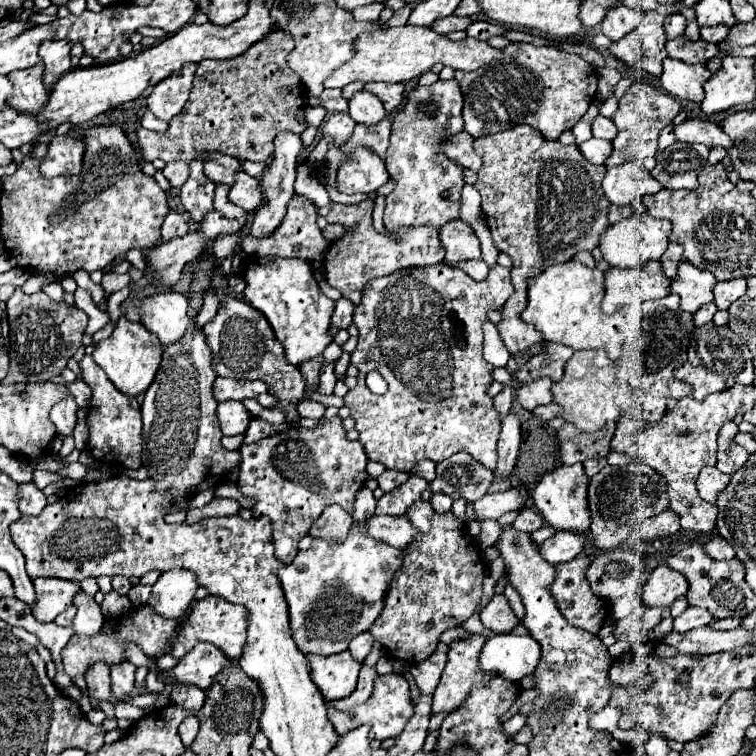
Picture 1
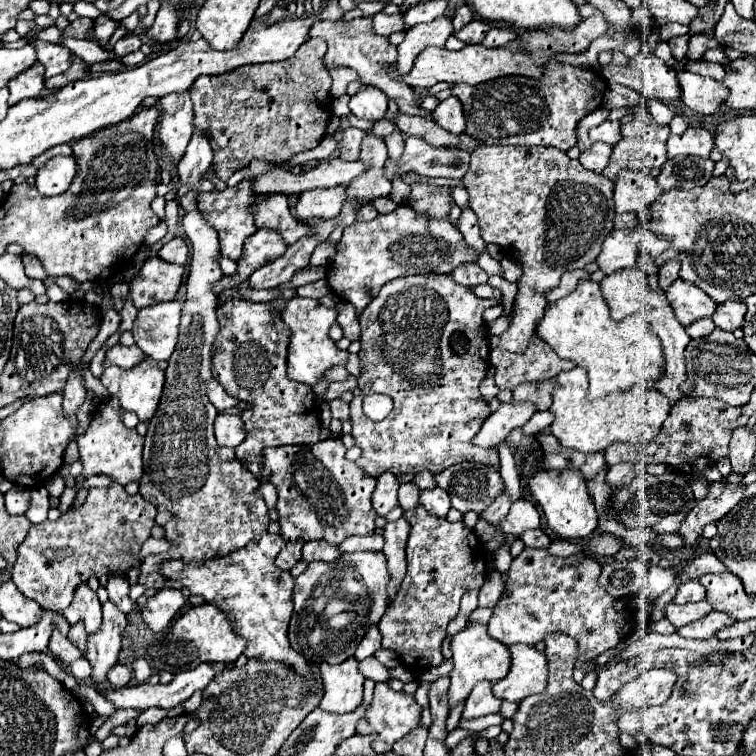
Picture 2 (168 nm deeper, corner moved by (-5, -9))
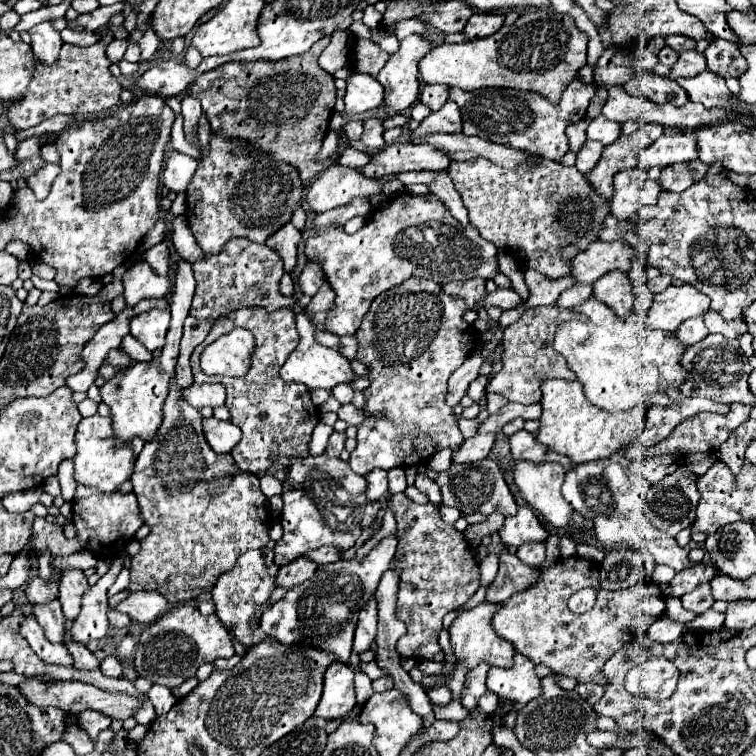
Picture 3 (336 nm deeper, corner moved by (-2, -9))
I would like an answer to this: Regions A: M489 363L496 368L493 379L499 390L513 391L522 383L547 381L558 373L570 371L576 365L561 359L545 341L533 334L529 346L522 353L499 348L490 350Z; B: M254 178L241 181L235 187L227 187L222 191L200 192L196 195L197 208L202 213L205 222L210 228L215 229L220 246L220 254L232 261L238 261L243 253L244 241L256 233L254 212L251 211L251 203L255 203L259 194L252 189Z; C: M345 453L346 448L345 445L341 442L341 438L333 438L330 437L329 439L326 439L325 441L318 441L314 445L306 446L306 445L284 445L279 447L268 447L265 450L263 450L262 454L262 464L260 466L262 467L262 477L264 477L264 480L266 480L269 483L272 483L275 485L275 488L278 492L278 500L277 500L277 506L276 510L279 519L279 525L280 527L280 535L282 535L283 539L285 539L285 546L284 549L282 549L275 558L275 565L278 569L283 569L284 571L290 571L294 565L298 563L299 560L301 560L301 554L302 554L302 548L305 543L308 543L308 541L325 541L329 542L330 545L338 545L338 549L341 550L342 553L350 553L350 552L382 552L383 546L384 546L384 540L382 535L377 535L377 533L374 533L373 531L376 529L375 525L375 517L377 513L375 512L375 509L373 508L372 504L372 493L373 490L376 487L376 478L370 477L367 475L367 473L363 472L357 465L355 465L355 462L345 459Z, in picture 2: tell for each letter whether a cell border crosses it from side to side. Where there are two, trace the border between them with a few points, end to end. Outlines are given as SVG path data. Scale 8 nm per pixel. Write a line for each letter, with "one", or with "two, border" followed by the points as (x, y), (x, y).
A: one
B: one
C: two, border (373, 533), (348, 536), (338, 546)

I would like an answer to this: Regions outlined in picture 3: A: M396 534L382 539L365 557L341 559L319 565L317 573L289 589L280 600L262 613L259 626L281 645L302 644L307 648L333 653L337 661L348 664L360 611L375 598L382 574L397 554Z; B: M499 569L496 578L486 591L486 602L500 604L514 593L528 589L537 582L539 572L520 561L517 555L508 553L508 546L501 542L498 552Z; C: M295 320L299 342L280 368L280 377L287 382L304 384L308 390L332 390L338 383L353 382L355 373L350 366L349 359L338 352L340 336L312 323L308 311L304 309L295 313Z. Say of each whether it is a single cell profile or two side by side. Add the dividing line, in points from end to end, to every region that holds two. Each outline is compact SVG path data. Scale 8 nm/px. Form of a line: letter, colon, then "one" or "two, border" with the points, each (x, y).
A: one
B: one
C: two, border (321, 328), (315, 334), (315, 338), (322, 344), (337, 351)

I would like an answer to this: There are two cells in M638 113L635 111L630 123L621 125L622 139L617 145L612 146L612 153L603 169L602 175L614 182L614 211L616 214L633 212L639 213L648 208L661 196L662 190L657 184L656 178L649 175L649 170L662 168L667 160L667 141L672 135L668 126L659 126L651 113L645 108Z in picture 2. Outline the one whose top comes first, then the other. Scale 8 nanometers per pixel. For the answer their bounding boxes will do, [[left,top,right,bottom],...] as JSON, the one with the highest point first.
[[602,108,672,182],[614,169,661,214]]

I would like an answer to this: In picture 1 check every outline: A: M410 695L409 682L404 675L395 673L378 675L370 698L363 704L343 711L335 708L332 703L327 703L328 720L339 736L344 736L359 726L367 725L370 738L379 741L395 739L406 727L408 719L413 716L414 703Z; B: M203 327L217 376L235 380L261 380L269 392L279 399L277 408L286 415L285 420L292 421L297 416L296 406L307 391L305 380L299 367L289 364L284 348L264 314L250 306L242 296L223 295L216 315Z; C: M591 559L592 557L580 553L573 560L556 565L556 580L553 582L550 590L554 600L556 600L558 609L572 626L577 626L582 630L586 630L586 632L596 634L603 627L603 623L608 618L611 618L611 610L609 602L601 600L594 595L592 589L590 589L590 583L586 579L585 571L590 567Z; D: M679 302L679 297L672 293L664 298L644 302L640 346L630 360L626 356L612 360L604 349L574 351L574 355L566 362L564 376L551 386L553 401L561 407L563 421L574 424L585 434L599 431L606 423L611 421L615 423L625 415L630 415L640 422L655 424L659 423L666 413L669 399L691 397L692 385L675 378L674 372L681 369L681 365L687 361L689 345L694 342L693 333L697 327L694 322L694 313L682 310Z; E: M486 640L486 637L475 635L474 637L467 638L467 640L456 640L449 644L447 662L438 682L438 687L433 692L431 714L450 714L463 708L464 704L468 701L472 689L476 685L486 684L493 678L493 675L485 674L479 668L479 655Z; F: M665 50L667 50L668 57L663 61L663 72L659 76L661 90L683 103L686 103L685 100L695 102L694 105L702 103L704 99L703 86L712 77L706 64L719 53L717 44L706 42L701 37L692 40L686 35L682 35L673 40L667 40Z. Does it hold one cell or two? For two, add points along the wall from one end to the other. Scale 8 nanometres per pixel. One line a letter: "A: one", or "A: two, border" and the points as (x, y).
A: one
B: one
C: one
D: one
E: one
F: two, border (668, 57), (679, 58), (692, 64), (703, 63), (705, 65)

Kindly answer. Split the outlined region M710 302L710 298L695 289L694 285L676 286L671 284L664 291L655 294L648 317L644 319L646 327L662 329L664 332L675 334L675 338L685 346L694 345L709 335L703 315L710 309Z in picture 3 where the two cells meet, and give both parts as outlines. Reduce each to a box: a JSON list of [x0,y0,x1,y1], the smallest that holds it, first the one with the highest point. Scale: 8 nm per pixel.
[[644,284,710,334],[675,316,709,346]]

